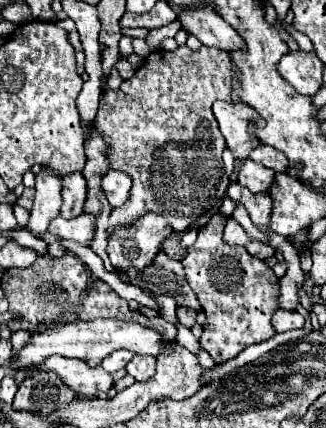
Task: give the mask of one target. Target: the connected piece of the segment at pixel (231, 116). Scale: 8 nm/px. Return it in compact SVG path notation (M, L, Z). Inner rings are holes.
M214 102L212 112L218 120L222 136L226 138L228 150L236 160L246 160L248 154L260 144L248 134L248 122L252 120L254 110L248 110L244 104L232 106L232 102Z

